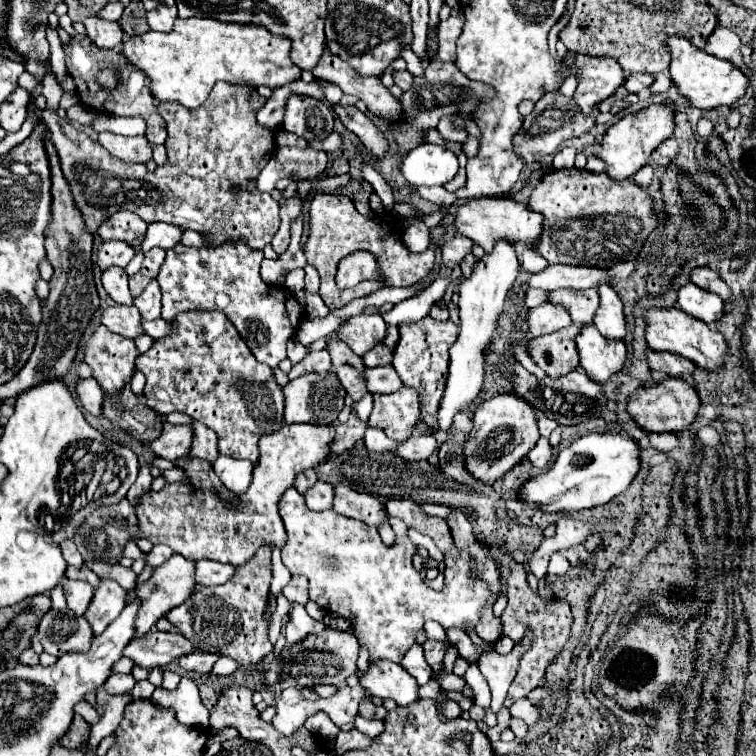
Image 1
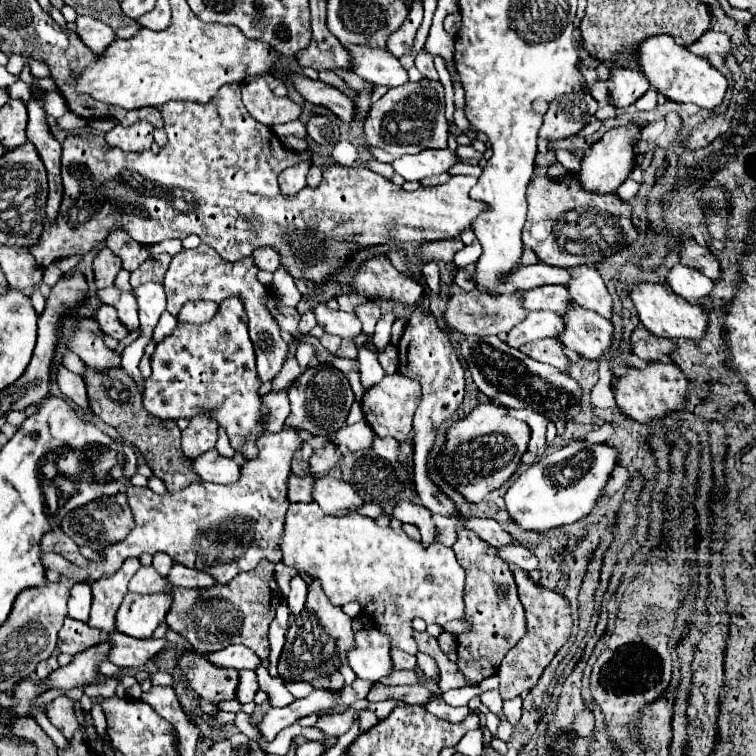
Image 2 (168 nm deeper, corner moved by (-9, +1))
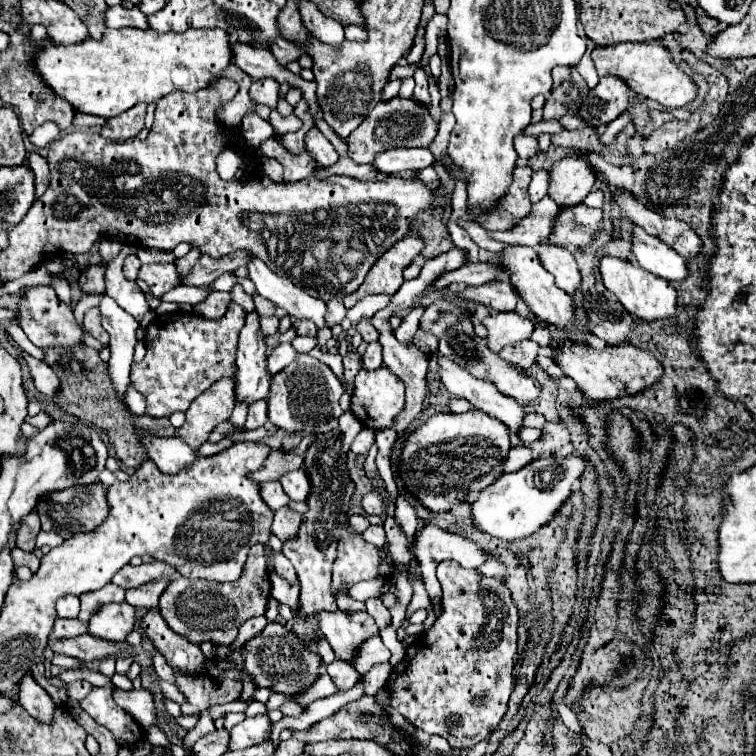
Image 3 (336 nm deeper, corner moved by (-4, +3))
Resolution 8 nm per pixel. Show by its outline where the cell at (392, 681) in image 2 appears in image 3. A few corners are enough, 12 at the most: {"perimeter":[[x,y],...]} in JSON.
{"perimeter":[[364,686],[336,692],[312,702],[298,718],[284,716],[284,728],[306,730],[320,718],[332,716],[344,704],[358,700]]}

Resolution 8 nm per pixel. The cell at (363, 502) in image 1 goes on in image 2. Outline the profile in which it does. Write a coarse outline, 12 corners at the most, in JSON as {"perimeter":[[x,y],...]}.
{"perimeter":[[315,478],[313,502],[325,514],[363,504],[349,484]]}

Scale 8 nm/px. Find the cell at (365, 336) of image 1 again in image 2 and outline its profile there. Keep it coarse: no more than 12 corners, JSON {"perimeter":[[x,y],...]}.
{"perimeter":[[315,304],[317,324],[327,334],[349,338],[361,334],[355,314]]}

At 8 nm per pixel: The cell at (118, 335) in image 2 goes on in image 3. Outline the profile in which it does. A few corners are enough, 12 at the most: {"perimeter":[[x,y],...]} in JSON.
{"perimeter":[[100,308],[84,314],[84,328],[102,344],[108,344],[108,332],[102,328]]}

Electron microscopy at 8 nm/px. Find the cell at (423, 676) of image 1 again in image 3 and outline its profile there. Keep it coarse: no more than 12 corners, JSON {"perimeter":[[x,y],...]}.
{"perimeter":[[376,636],[360,648],[354,666],[368,674],[372,666],[388,662],[390,650]]}

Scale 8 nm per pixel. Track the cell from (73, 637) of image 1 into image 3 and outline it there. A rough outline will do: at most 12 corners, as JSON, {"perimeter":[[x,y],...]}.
{"perimeter":[[82,620],[54,622],[56,638],[76,638],[88,632]]}

